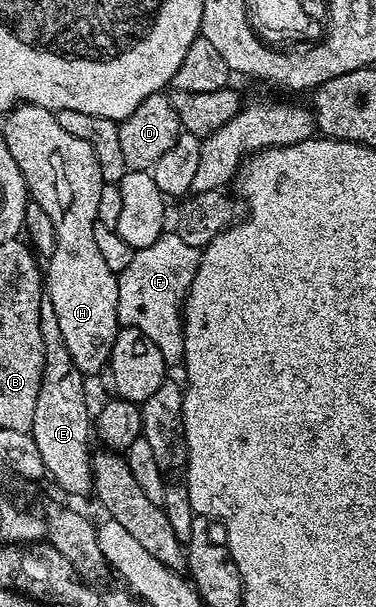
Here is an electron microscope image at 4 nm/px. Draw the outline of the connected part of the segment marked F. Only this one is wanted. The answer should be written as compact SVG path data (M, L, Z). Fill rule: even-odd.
M165 230L154 244L135 251L128 268L117 275L118 312L123 327L136 327L157 345L167 367L179 367L185 356L182 306L203 251L186 244L174 230Z

